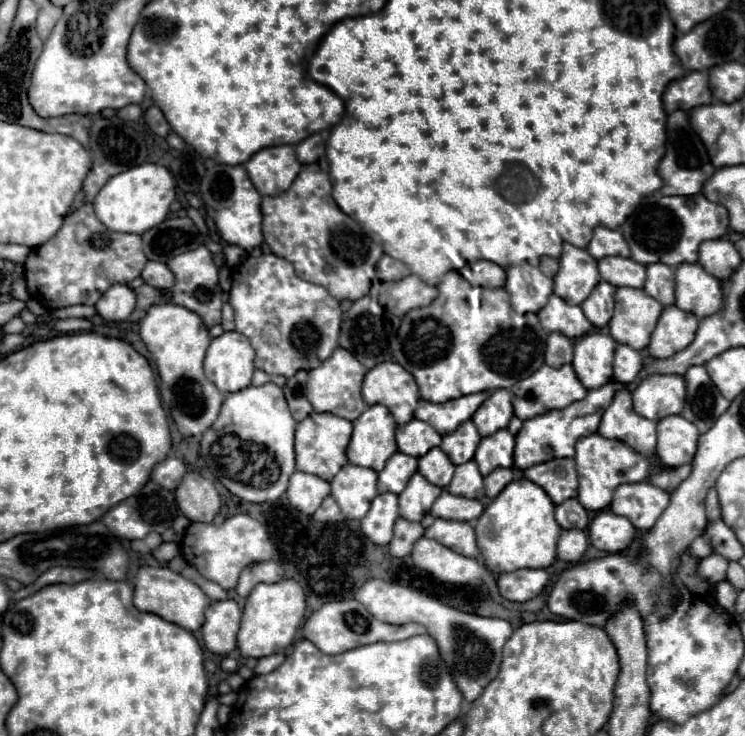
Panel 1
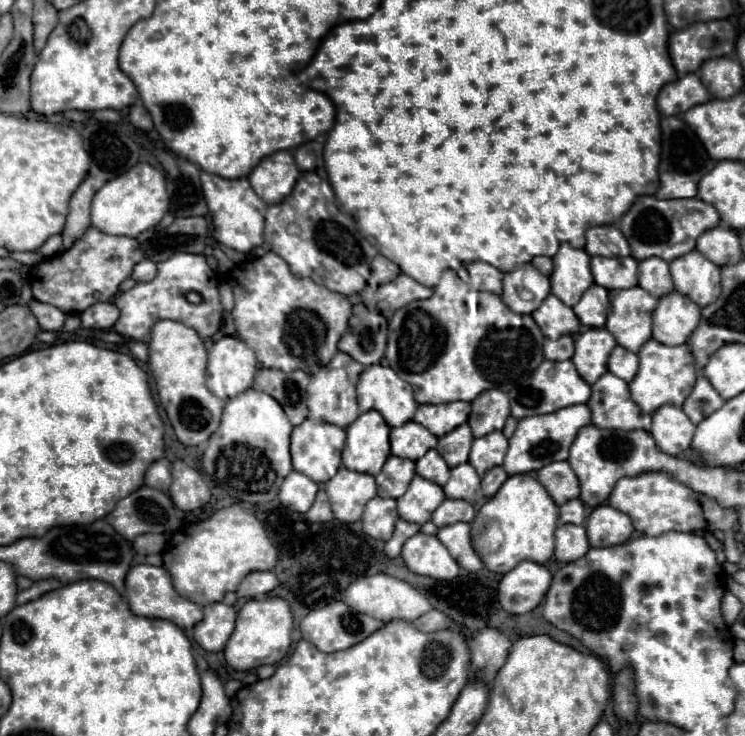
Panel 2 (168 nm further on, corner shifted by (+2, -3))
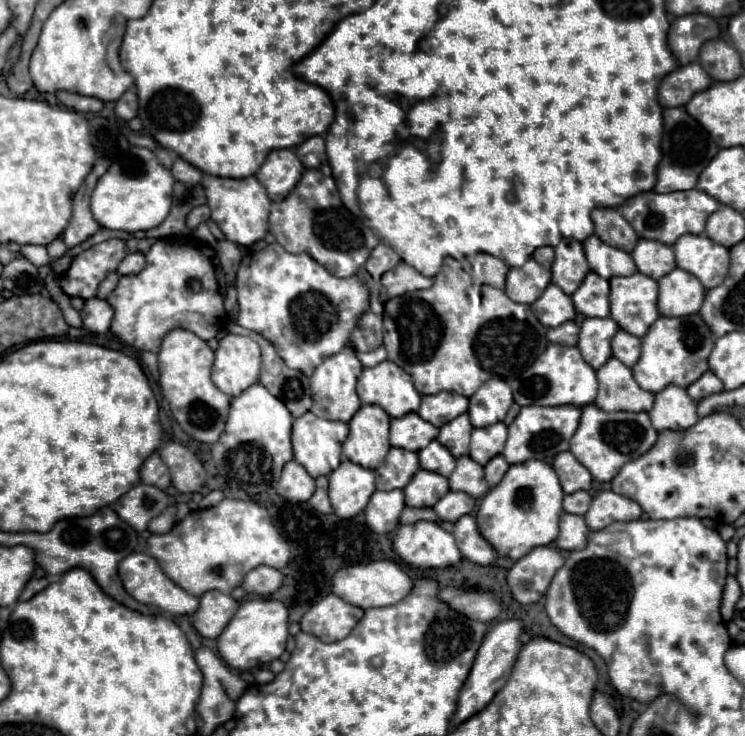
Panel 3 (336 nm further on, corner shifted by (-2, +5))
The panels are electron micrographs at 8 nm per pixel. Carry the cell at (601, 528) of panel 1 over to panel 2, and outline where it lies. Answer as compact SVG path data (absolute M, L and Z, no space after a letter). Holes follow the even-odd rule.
M601 504L593 508L585 530L591 546L613 546L631 538L633 524L627 514L611 508L609 504Z

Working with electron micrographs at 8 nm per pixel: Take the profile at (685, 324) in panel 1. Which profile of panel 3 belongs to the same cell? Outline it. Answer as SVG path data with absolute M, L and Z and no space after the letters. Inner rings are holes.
M677 268L659 280L659 314L661 316L689 316L697 314L705 298L705 288L701 282Z

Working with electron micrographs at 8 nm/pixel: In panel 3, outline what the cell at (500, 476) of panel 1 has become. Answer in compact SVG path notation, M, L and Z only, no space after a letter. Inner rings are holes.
M495 456L487 462L485 466L485 480L489 486L497 486L501 482L501 478L505 476L505 472L509 470L509 464L505 462L503 456Z

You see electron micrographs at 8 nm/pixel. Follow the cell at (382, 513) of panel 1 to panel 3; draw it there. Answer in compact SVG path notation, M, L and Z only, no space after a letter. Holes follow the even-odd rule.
M377 490L365 508L367 526L377 534L395 532L403 508L405 508L403 490L391 490L391 492Z

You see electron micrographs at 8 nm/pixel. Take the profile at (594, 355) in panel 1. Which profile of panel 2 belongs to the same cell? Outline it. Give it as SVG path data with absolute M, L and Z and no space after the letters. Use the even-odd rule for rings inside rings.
M589 328L577 336L571 360L585 382L593 384L607 372L607 358L615 344L617 342L607 328Z

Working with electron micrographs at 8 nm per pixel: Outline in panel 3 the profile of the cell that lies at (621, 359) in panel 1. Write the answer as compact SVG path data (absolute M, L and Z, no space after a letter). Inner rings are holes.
M619 330L611 342L613 348L613 356L621 362L625 362L625 366L635 366L639 356L641 356L641 340L625 330Z

